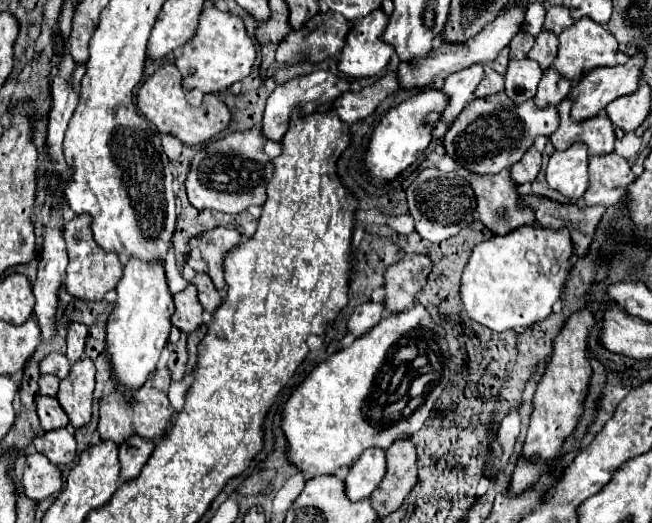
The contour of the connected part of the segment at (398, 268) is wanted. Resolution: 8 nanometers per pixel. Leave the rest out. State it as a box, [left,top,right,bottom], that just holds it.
[384,255,432,313]

